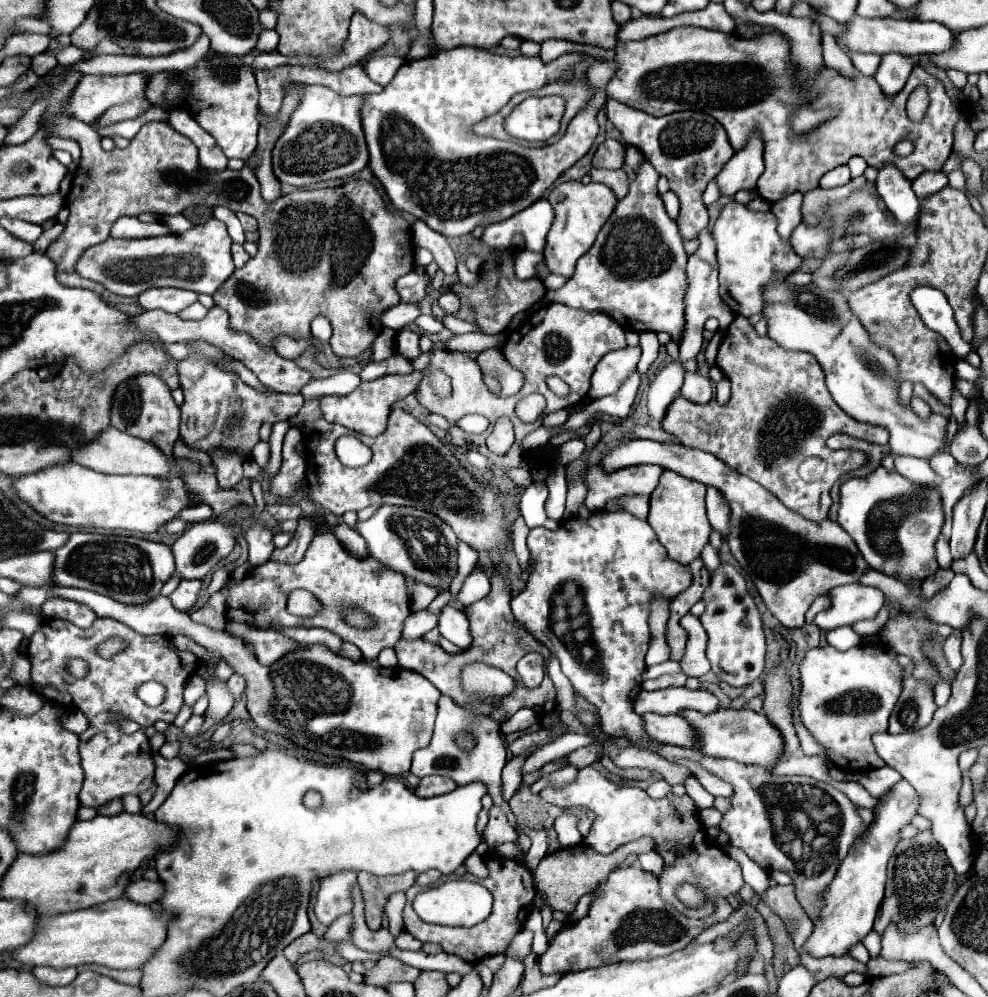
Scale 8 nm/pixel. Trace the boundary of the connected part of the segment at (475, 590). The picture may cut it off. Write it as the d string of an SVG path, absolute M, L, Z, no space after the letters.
M474 571L474 575L468 575L462 589L458 591L458 601L464 605L472 605L480 601L484 595L490 593L490 579L484 571Z

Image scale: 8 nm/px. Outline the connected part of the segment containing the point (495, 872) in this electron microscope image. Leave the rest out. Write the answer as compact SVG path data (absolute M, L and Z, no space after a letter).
M488 855L484 857L484 863L490 871L490 875L486 879L476 879L474 875L468 877L472 881L478 881L480 885L484 885L492 895L494 895L494 907L492 907L492 913L488 919L484 919L482 923L470 927L470 929L464 929L464 927L440 927L440 925L428 925L424 923L412 909L412 901L414 897L420 893L420 887L418 885L412 885L408 891L406 891L406 907L404 907L404 929L414 935L418 941L422 943L438 943L442 945L442 949L450 955L458 955L462 957L464 961L468 963L478 963L482 961L484 957L490 957L490 955L498 955L498 953L504 953L506 947L510 945L512 937L522 929L522 923L526 921L526 917L532 913L532 907L534 907L534 897L536 897L536 887L534 887L534 879L532 879L532 873L528 873L526 865L518 859L502 859L498 855Z

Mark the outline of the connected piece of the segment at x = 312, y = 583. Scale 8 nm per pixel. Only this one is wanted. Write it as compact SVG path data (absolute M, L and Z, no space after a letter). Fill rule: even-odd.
M320 533L312 539L304 559L300 563L288 565L280 561L267 561L258 565L246 575L242 581L228 579L224 585L228 591L226 597L226 619L244 623L254 629L274 629L280 631L284 627L324 627L336 633L342 641L354 643L366 661L374 661L378 653L386 647L394 647L402 637L404 621L410 615L410 603L406 597L404 577L400 573L392 573L392 569L384 569L374 557L354 557L346 551L346 547L336 539L334 533ZM306 589L310 591L322 605L322 609L314 617L296 617L286 611L286 599L290 591ZM346 607L360 607L368 615L376 619L372 629L354 629L346 625L340 617L340 611Z

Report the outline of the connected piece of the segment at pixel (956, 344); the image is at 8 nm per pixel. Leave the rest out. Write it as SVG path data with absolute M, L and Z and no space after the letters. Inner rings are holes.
M916 287L910 293L910 301L916 307L916 311L920 313L924 325L940 333L948 341L954 355L964 357L972 351L972 345L964 343L958 333L958 327L952 315L952 307L948 305L948 299L944 297L944 293L932 287Z

